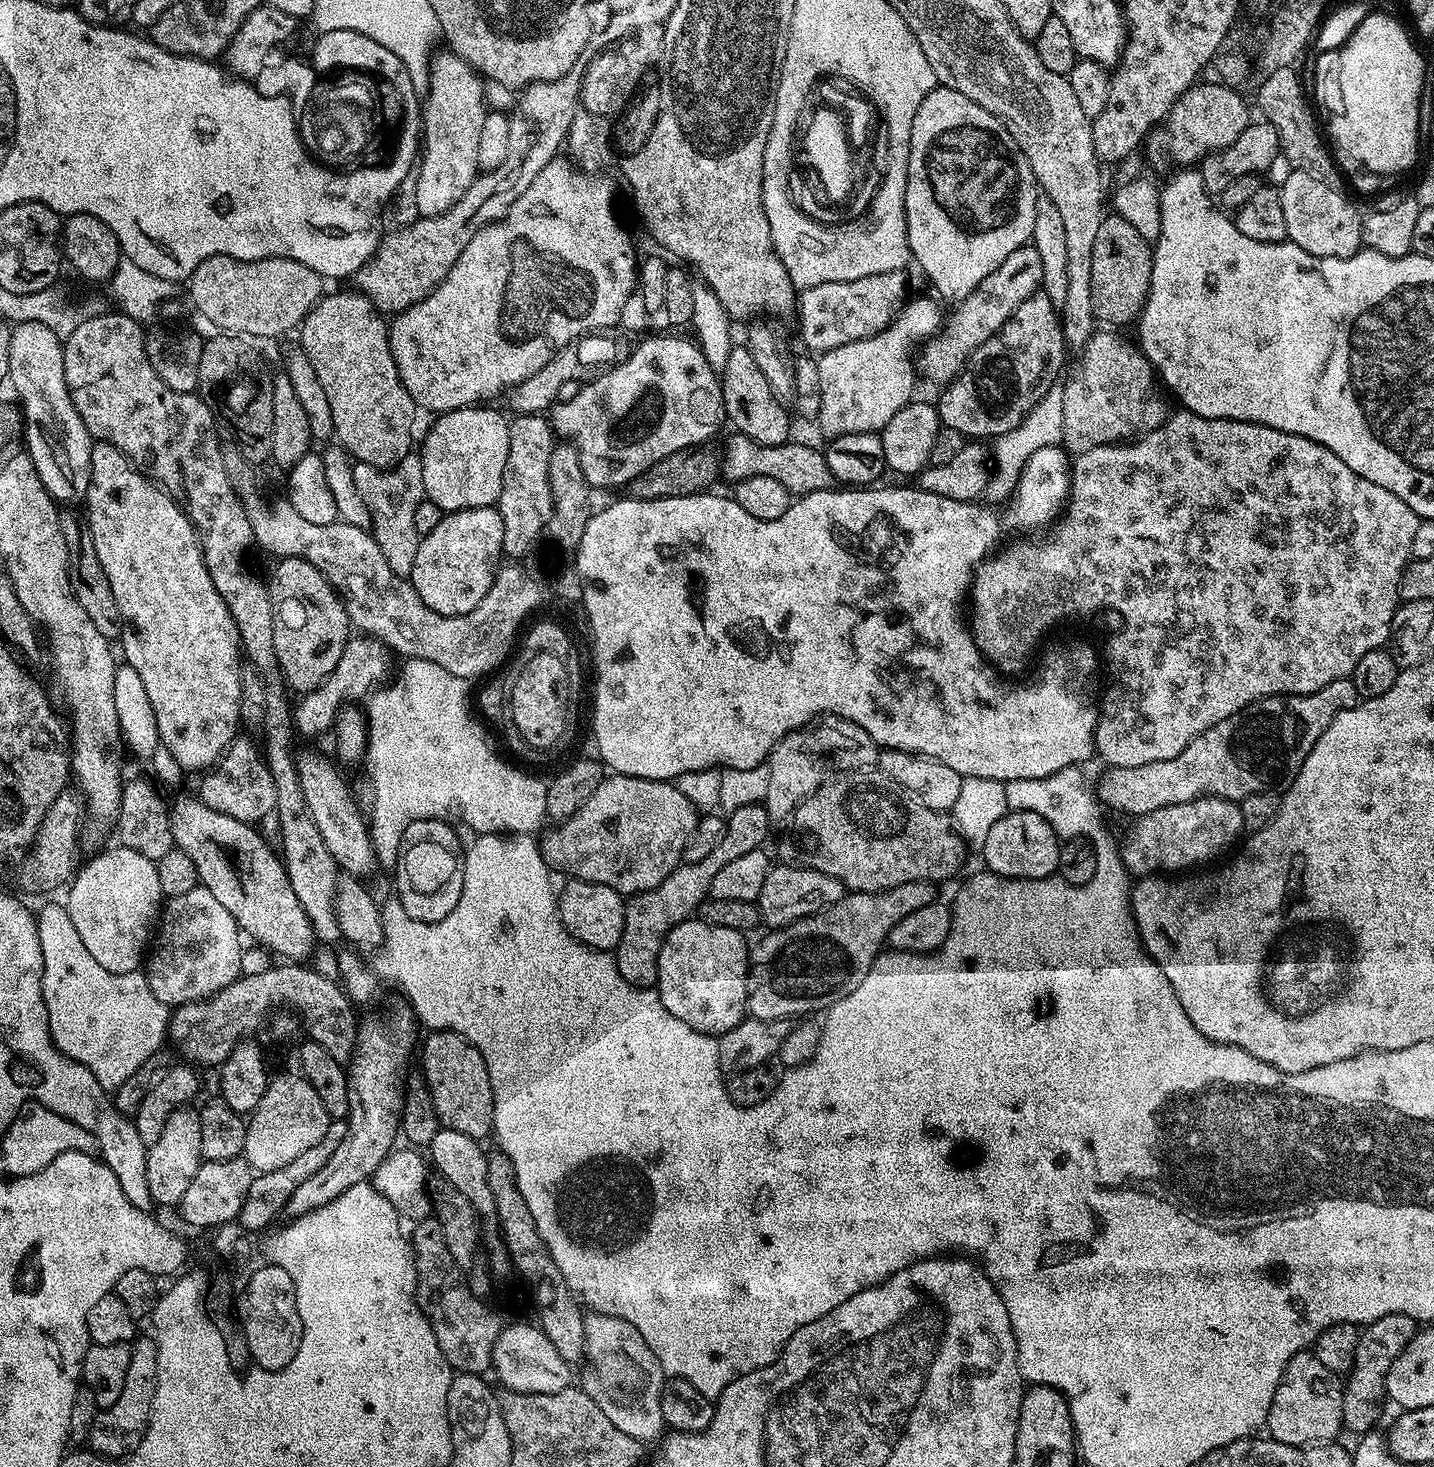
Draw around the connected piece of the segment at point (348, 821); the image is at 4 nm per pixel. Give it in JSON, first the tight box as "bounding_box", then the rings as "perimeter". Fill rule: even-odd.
{"bounding_box":[296,752,378,878],"perimeter":[[[316,752],[299,753],[296,760],[298,778],[305,795],[308,814],[318,826],[322,839],[341,873],[365,878],[378,868],[378,850],[372,845],[372,834],[365,813],[356,805],[356,800],[347,784],[324,756]]]}

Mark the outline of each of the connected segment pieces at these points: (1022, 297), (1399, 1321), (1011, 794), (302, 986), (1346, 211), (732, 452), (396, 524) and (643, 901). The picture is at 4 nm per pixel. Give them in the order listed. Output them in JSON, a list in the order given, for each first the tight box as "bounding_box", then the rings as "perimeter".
[{"bounding_box":[914,246,1042,386],"perimeter":[[[1025,246],[1014,250],[994,274],[990,274],[967,296],[959,305],[960,308],[953,316],[952,321],[947,321],[946,327],[938,335],[927,341],[919,349],[914,360],[914,367],[921,377],[924,376],[932,384],[947,386],[960,375],[968,359],[986,342],[999,328],[1003,328],[1008,319],[1016,313],[1018,306],[1036,292],[1041,291],[1042,258],[1038,258],[1038,250]]]},{"bounding_box":[1344,1315,1417,1434],"perimeter":[[[1395,1315],[1375,1320],[1360,1332],[1356,1362],[1347,1377],[1344,1394],[1344,1423],[1347,1431],[1367,1434],[1377,1427],[1380,1403],[1385,1403],[1386,1400],[1384,1380],[1390,1366],[1394,1366],[1397,1358],[1408,1348],[1408,1343],[1416,1337],[1417,1331],[1417,1321],[1411,1320],[1409,1316]]]},{"bounding_box":[1004,765,1119,855],"perimeter":[[[1081,765],[1064,767],[1058,774],[1042,779],[1014,779],[1004,785],[1009,811],[1039,814],[1046,818],[1056,836],[1062,840],[1087,839],[1100,854],[1106,849],[1110,854],[1119,855],[1119,843],[1115,842],[1109,828],[1102,820],[1101,807],[1091,790]]]},{"bounding_box":[168,962,358,1066],"perimeter":[[[284,962],[281,968],[268,968],[265,972],[252,972],[241,975],[230,986],[226,986],[222,991],[209,996],[203,1002],[194,1004],[181,1004],[171,1013],[168,1024],[168,1036],[176,1043],[176,1048],[181,1052],[185,1061],[193,1065],[213,1064],[219,1066],[224,1063],[225,1058],[240,1044],[240,1041],[247,1040],[269,1019],[268,1011],[272,1004],[289,1004],[291,1011],[298,1014],[303,1027],[308,1028],[308,1032],[313,1041],[325,1048],[334,1059],[341,1062],[351,1061],[353,1052],[356,1051],[356,1034],[358,1031],[358,1019],[356,1020],[357,1009],[352,1000],[345,992],[344,988],[330,977],[323,976],[320,972],[315,972],[312,968],[304,968],[300,962]]]},{"bounding_box":[1278,171,1363,258],"perimeter":[[[1289,171],[1289,176],[1285,178],[1284,181],[1278,184],[1280,190],[1280,197],[1282,198],[1282,215],[1286,218],[1286,234],[1288,235],[1288,240],[1293,244],[1302,246],[1302,250],[1306,250],[1306,254],[1314,254],[1315,256],[1321,256],[1322,258],[1350,258],[1355,252],[1361,251],[1363,238],[1363,226],[1361,224],[1362,216],[1361,213],[1356,213],[1356,208],[1339,192],[1336,188],[1331,188],[1328,185],[1329,181],[1327,179],[1321,178],[1315,172],[1304,172],[1304,171]]]},{"bounding_box":[722,434,834,498],"perimeter":[[[739,434],[733,437],[728,444],[728,457],[725,455],[722,460],[722,476],[725,481],[728,479],[739,482],[752,478],[772,478],[774,482],[780,482],[782,486],[786,486],[786,490],[796,498],[833,487],[834,481],[821,449],[807,448],[806,445],[795,444],[795,442],[768,447]]]},{"bounding_box":[353,454,424,577],"perimeter":[[[409,454],[395,468],[385,470],[369,464],[353,463],[354,483],[358,488],[372,519],[371,533],[381,547],[383,557],[395,575],[411,577],[421,537],[414,530],[414,514],[424,499],[422,482],[422,462],[419,455]]]},{"bounding_box":[614,803,768,988],"perimeter":[[[763,803],[748,805],[730,816],[726,824],[724,837],[720,843],[711,849],[708,857],[697,864],[681,863],[650,892],[642,892],[627,901],[624,910],[624,933],[620,943],[614,949],[614,959],[622,978],[636,988],[652,988],[658,978],[658,954],[662,950],[664,940],[670,932],[685,920],[693,919],[694,913],[705,900],[709,899],[712,891],[712,880],[734,858],[742,854],[759,852],[768,840],[768,811]]]}]

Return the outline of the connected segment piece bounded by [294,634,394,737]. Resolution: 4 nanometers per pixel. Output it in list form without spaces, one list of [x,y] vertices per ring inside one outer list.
[[[365,634],[353,635],[344,647],[342,658],[336,662],[336,669],[324,679],[320,687],[311,689],[307,693],[309,696],[300,705],[295,705],[295,731],[301,737],[320,736],[323,732],[331,733],[345,706],[360,702],[356,700],[367,701],[389,679],[387,676],[392,668],[392,660],[393,653],[382,641]]]

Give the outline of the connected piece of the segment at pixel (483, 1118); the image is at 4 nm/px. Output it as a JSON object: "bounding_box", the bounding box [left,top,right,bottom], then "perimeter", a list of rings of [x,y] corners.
{"bounding_box":[422,1030,494,1142],"perimeter":[[[432,1030],[424,1040],[424,1069],[422,1075],[434,1098],[434,1110],[441,1125],[458,1130],[481,1142],[493,1135],[494,1094],[490,1074],[480,1051],[466,1038],[453,1032]]]}

